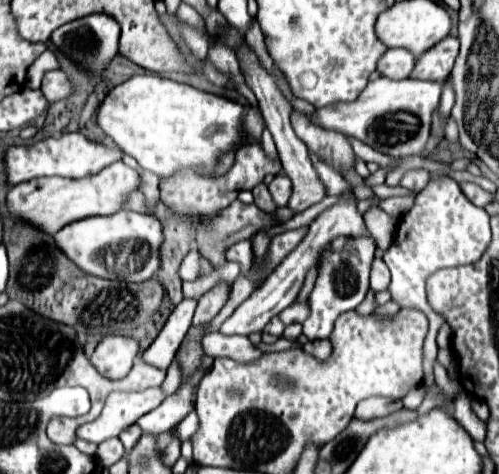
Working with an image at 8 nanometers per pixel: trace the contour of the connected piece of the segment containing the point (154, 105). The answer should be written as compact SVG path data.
M135 75L133 79L127 79L111 89L97 107L97 125L103 135L107 135L123 153L137 159L141 169L149 169L157 177L169 177L185 167L201 167L201 171L211 171L221 153L237 149L245 143L241 117L243 107L239 103L159 75Z

